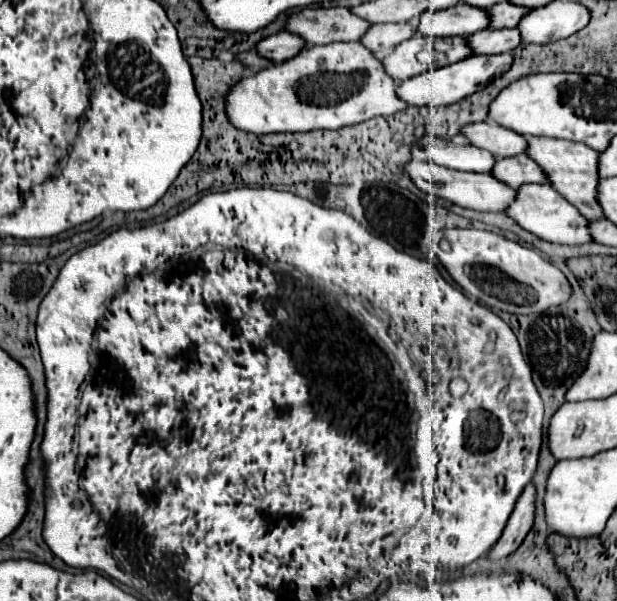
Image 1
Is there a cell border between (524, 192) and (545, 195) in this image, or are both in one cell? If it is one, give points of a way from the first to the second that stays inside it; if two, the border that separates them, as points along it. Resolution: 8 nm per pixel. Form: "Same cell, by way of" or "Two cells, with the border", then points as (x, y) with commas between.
Same cell, by way of (534, 192)

